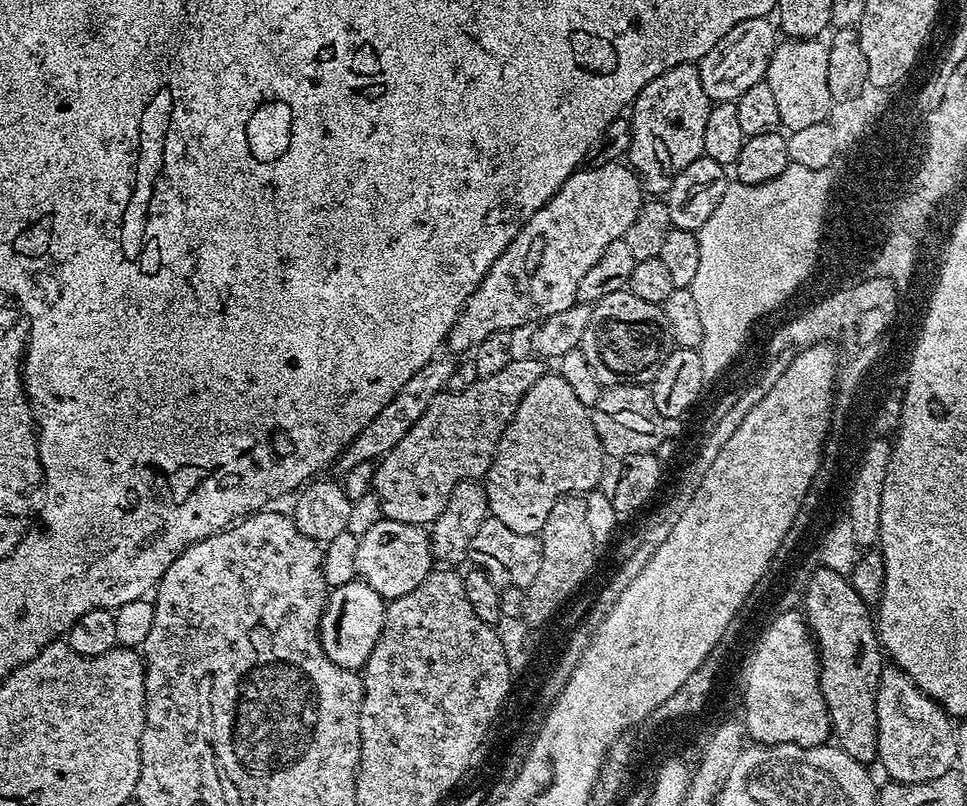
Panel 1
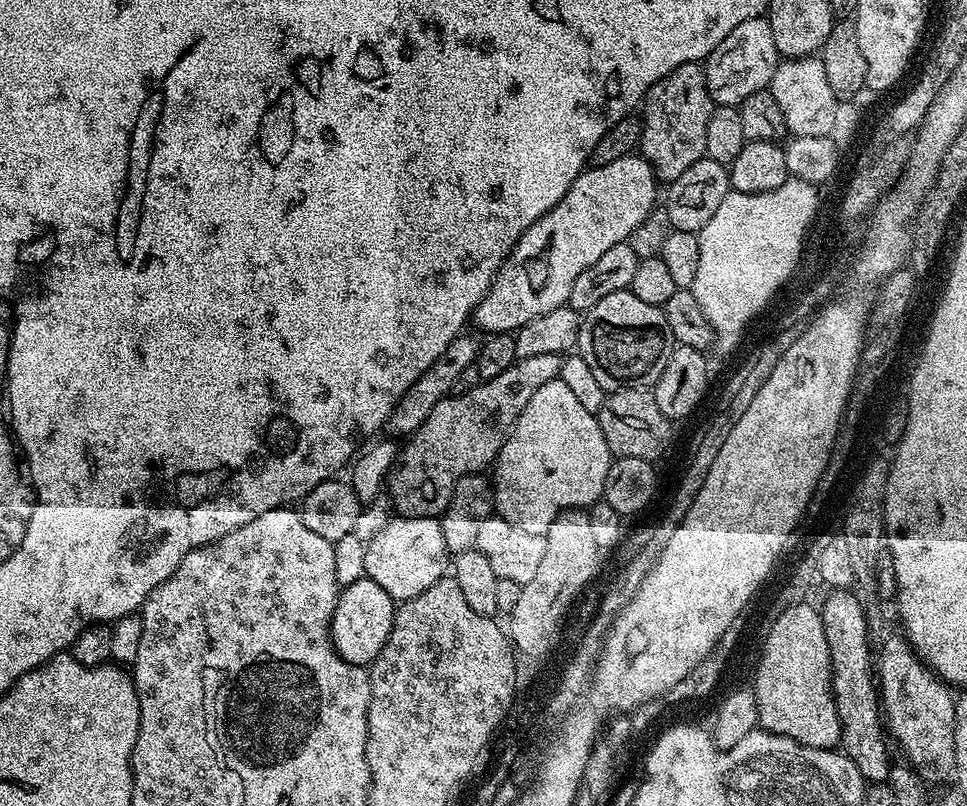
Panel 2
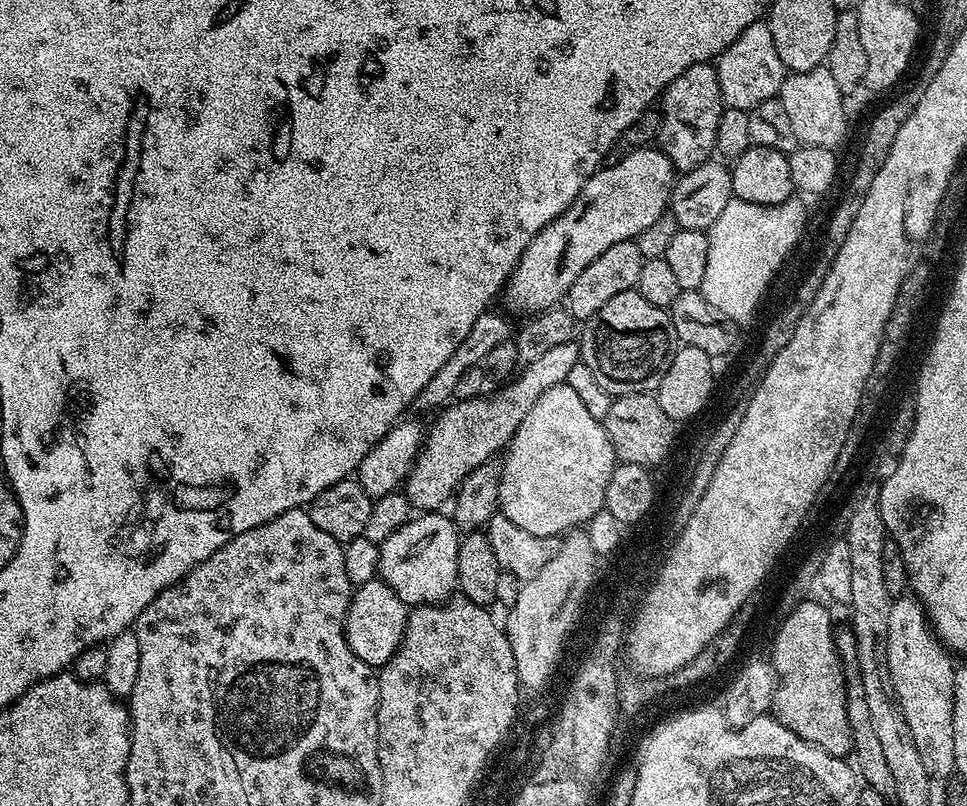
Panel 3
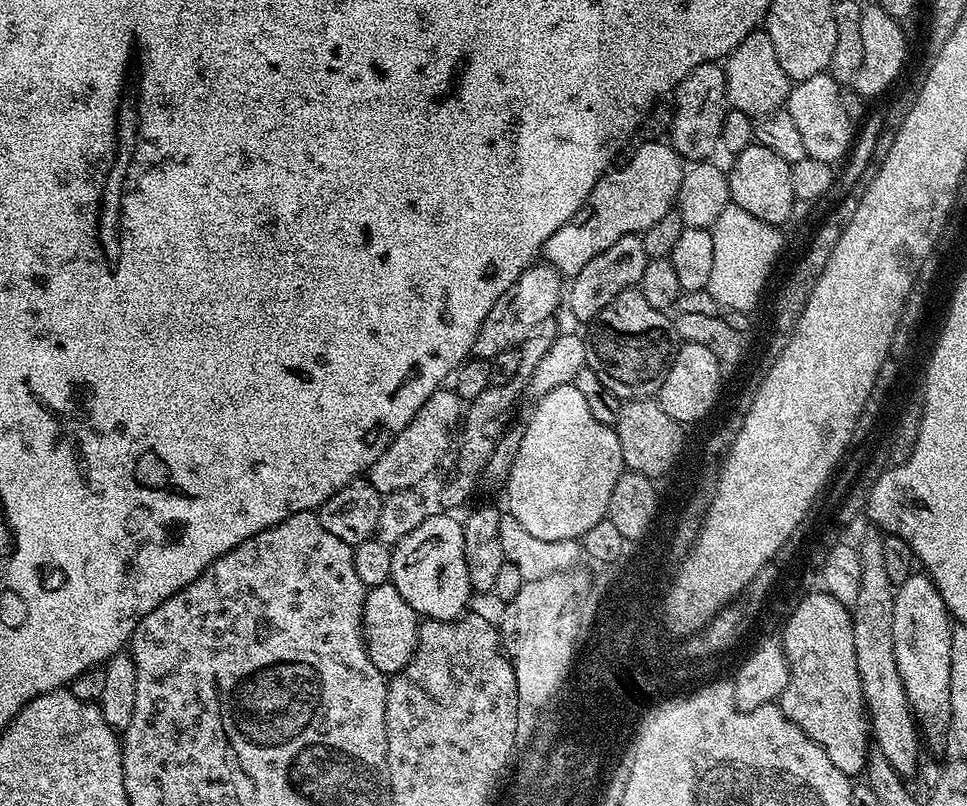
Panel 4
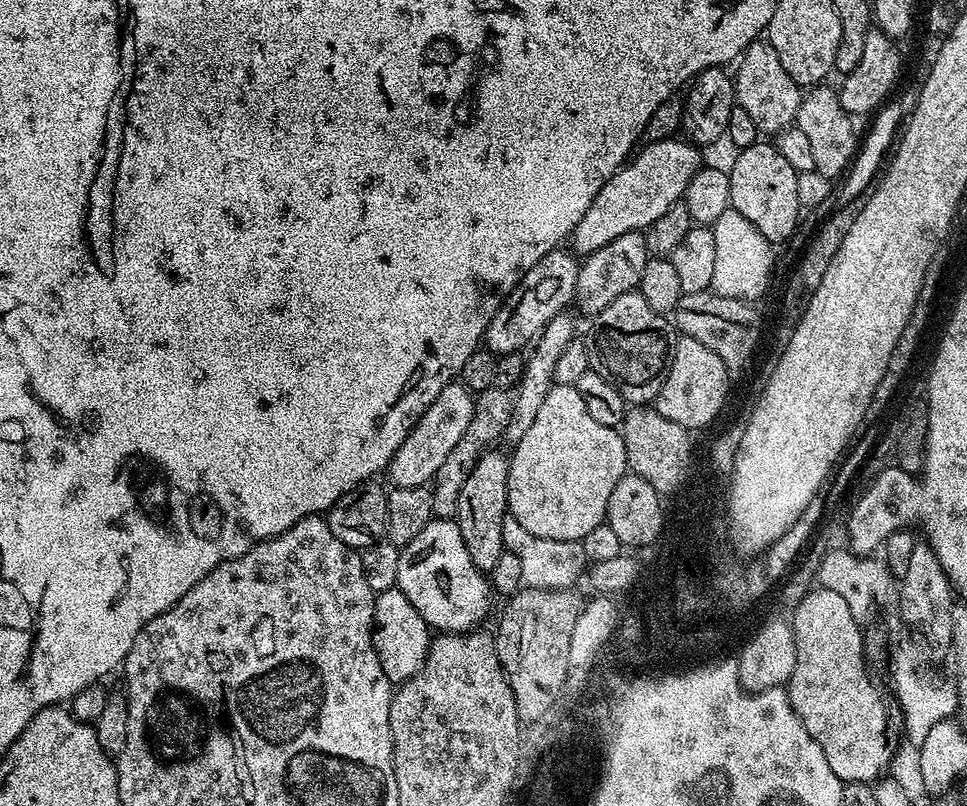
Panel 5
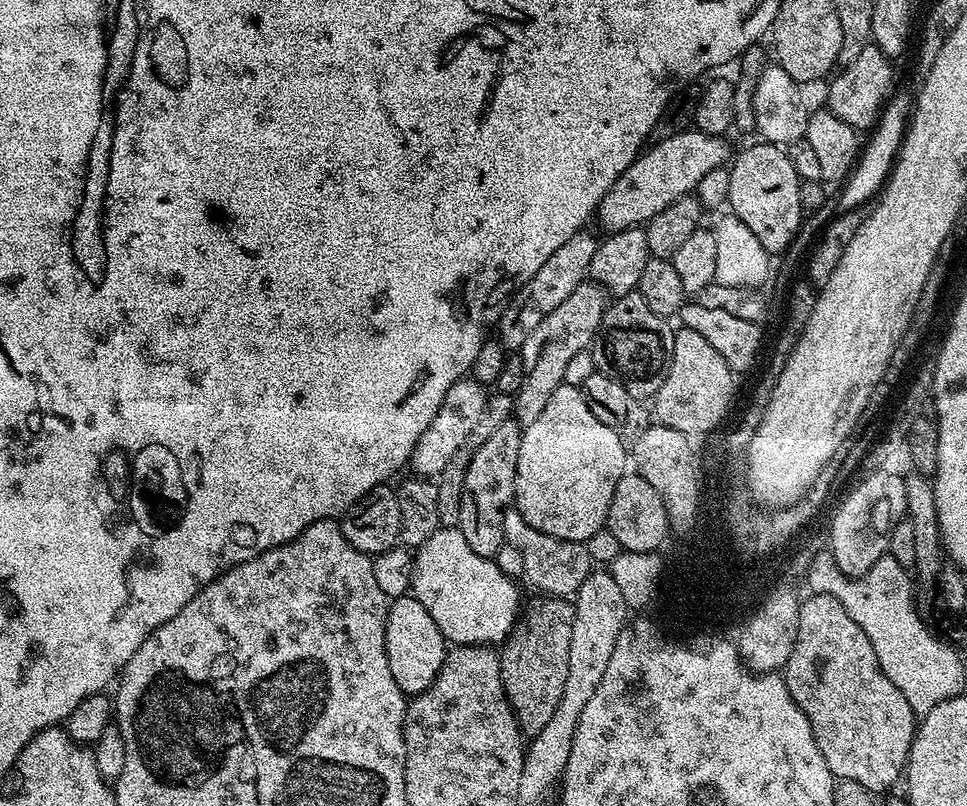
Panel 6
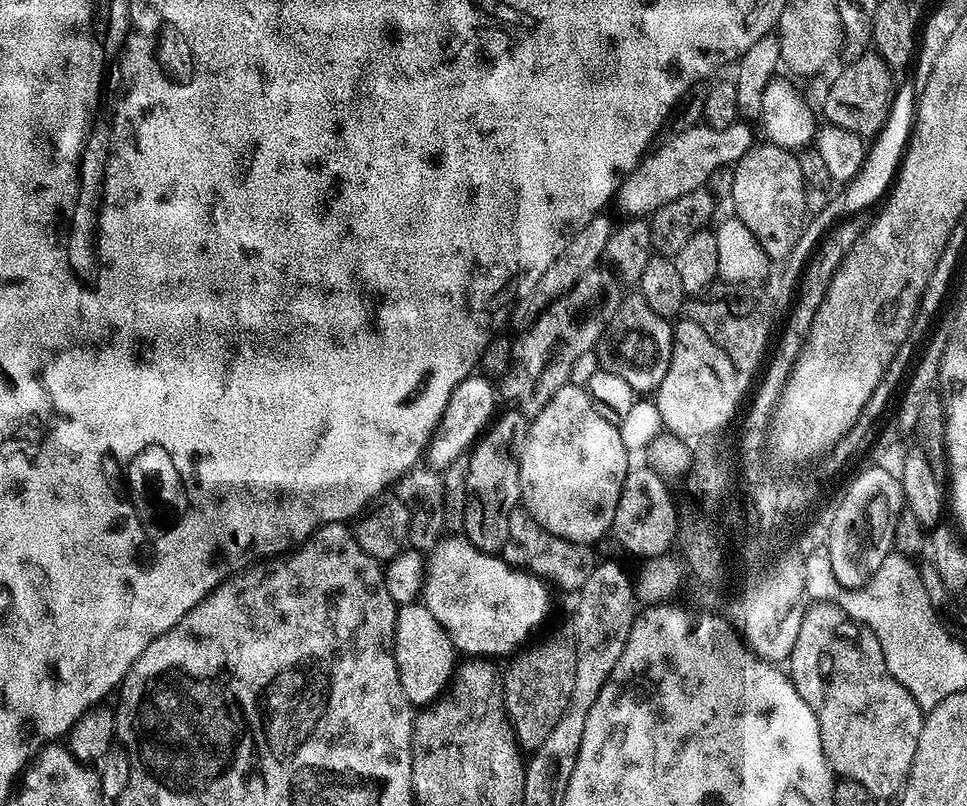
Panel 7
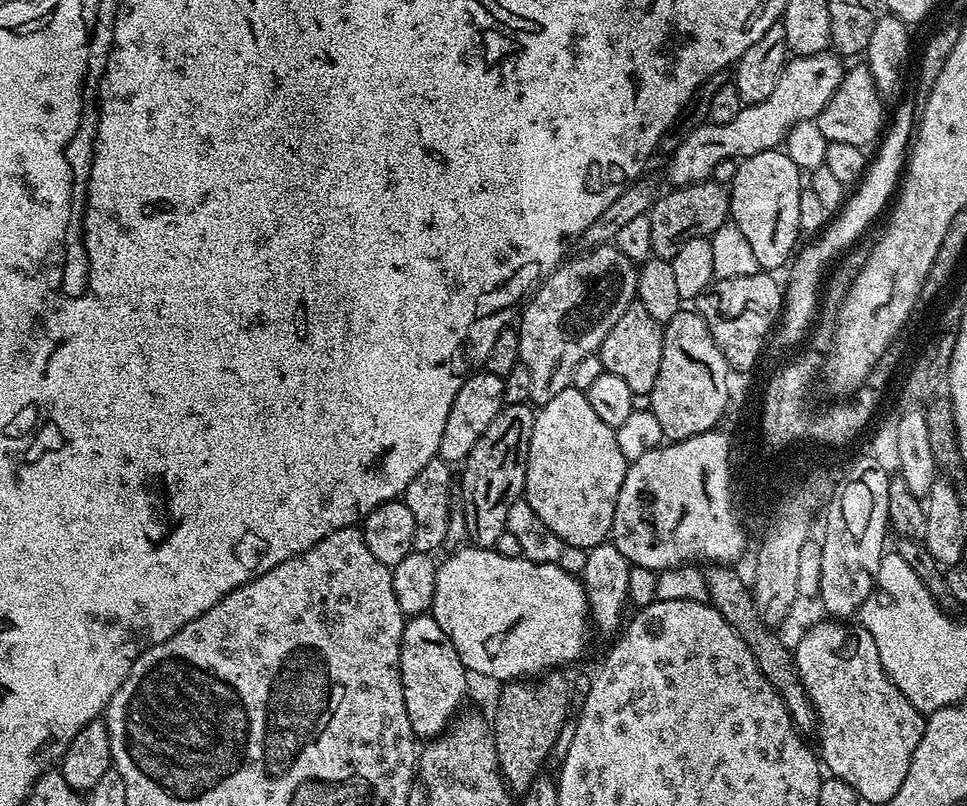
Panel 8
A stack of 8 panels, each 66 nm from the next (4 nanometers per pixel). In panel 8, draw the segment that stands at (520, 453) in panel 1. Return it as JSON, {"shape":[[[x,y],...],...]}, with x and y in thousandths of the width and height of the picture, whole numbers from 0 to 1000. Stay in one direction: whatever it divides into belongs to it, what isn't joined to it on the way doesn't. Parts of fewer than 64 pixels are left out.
{"shape":[[[590,479],[573,489],[569,499],[557,502],[553,519],[548,538],[540,618],[552,632],[552,638],[560,643],[560,649],[569,653],[569,658],[581,667],[581,672],[605,682],[614,680],[630,669],[639,608],[643,608],[643,593],[647,593],[651,574],[650,567],[645,567],[645,561],[641,557],[638,532],[627,529],[627,524],[614,514],[614,504],[610,504],[607,490]]]}

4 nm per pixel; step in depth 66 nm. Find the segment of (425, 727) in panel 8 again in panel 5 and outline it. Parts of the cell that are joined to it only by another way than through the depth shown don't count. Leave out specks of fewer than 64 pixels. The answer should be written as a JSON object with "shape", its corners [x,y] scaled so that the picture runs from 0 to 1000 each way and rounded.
{"shape":[[[406,728],[389,736],[385,795],[391,811],[391,821],[395,821],[395,831],[406,851],[413,851],[428,841],[428,836],[432,836],[432,831],[437,826],[443,814],[445,780],[436,762],[428,757],[424,742],[420,742],[414,730]]]}

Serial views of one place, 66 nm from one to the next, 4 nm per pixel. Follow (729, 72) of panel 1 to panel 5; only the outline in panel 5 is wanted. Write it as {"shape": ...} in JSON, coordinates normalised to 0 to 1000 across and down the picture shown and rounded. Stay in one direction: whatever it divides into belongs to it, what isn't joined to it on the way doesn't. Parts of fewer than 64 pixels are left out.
{"shape":[[[787,47],[778,53],[769,63],[769,68],[764,71],[760,84],[762,130],[771,136],[776,146],[780,146],[783,165],[801,166],[822,155],[829,123],[829,109],[821,102],[821,97],[817,97],[817,92],[813,92],[809,76],[805,73],[805,62],[800,62],[800,57],[795,55],[793,48]]]}

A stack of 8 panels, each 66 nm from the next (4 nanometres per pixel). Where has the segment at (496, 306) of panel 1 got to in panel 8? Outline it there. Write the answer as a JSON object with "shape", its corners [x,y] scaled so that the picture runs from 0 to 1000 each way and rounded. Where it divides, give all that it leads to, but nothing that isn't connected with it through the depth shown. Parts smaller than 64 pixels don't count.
{"shape":[[[853,62],[846,67],[837,69],[820,68],[812,78],[811,89],[805,97],[805,107],[800,107],[800,117],[783,129],[776,129],[766,133],[763,146],[750,154],[738,154],[729,151],[724,159],[720,159],[713,169],[704,176],[700,184],[690,195],[692,230],[702,231],[704,228],[721,228],[723,223],[733,222],[736,217],[736,208],[743,206],[748,199],[761,199],[771,194],[779,194],[785,189],[796,189],[806,185],[815,172],[815,163],[825,151],[830,149],[843,149],[846,140],[858,127],[862,112],[871,102],[875,84],[870,71],[863,63]]]}

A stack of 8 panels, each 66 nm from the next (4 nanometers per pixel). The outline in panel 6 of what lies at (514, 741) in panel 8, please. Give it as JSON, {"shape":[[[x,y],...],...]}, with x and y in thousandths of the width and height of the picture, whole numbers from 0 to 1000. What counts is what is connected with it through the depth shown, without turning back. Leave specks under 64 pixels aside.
{"shape":[[[563,742],[546,770],[539,773],[516,805],[521,860],[543,914],[551,916],[570,895],[581,871],[588,835],[593,751],[583,742]]]}

